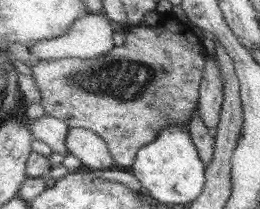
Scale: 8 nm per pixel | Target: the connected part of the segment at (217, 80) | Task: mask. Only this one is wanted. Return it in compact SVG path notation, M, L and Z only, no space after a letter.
M209 55L208 59L205 59L203 82L199 91L199 114L209 136L213 138L216 135L223 91L223 80L220 77L220 69L214 55Z

